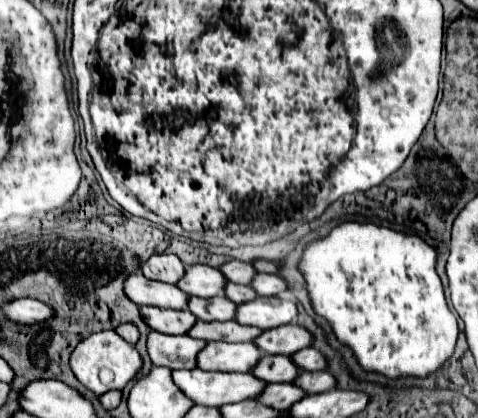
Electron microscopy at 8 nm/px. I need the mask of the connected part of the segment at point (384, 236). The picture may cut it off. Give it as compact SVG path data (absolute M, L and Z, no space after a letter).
M344 222L324 240L312 242L302 256L300 272L306 278L312 308L324 316L336 338L348 344L364 370L376 370L388 378L420 376L442 368L458 338L458 324L452 316L440 276L436 274L436 250L418 236L376 226L372 222Z

